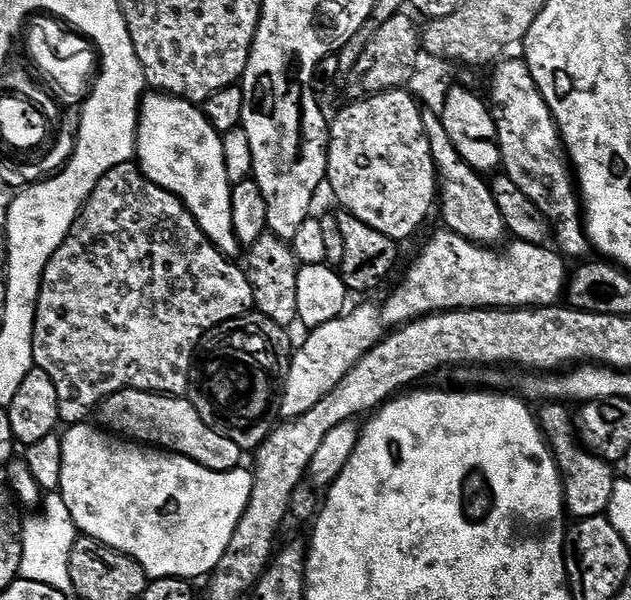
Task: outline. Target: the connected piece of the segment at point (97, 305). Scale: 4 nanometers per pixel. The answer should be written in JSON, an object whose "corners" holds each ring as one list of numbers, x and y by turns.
{"corners":[[115,167,97,184,86,213,75,219,71,235,53,252,41,280,33,328,34,369,46,372,53,380,63,424,86,423,105,399,122,390,186,395,187,385,193,382,193,359,201,339,213,328,246,319,246,314,255,310,246,269,210,242,177,195,139,176,135,182,139,194,127,186,119,198,123,219,102,222,95,215,99,206,106,204,107,194,118,188,123,173,124,167]]}

